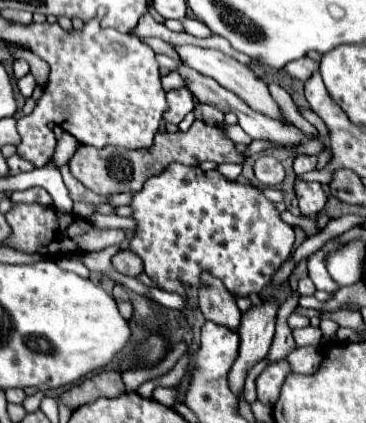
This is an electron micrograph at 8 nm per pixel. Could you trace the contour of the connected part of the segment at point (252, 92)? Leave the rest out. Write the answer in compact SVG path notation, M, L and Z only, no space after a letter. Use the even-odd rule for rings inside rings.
M179 46L179 48L175 48L175 50L179 52L183 64L191 66L193 70L197 70L197 72L201 72L201 74L205 74L205 76L215 78L221 86L225 86L227 90L235 92L241 100L245 100L253 110L257 110L257 112L261 112L261 114L265 114L265 116L273 116L273 118L277 118L277 120L281 120L281 122L285 122L285 124L291 124L291 122L285 118L285 114L281 112L279 104L271 98L271 94L269 94L269 90L267 90L267 84L265 84L261 78L257 78L255 72L253 72L249 66L237 62L233 56L227 56L227 54L223 54L223 52L219 52L219 50L211 50L211 48Z

